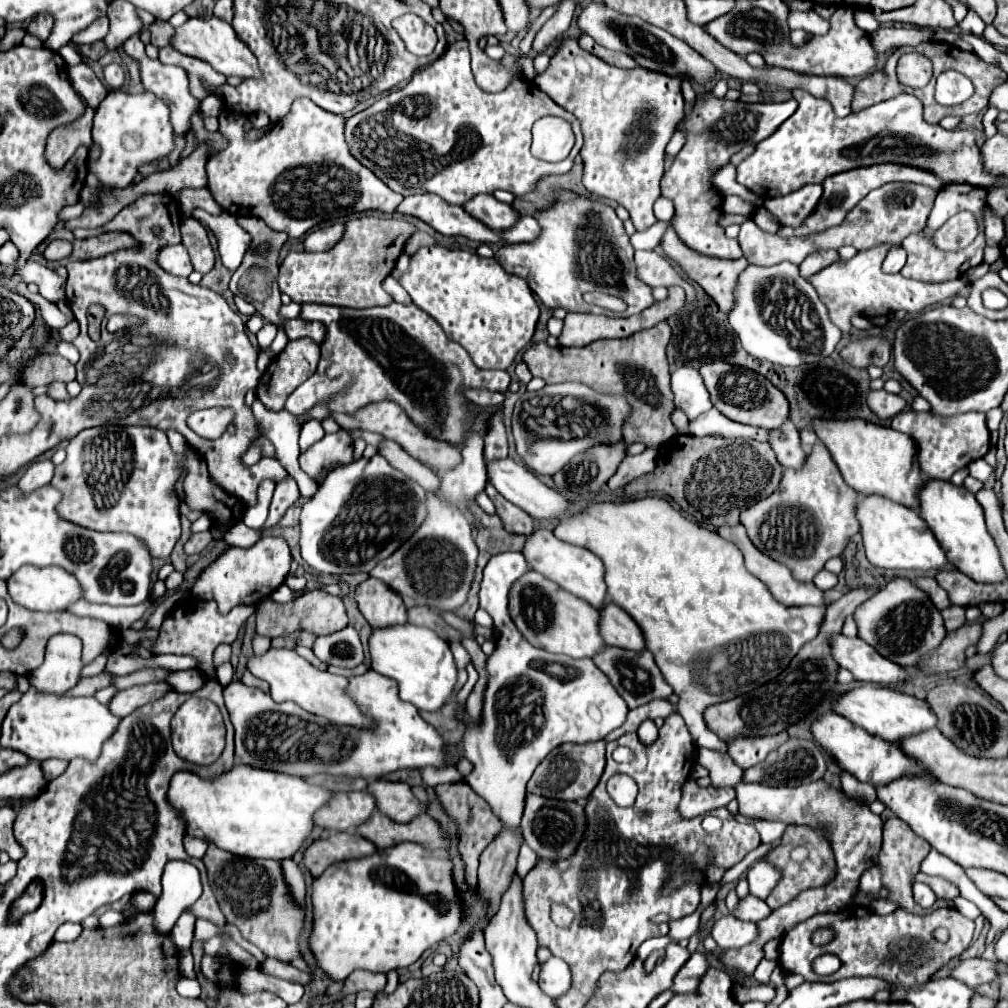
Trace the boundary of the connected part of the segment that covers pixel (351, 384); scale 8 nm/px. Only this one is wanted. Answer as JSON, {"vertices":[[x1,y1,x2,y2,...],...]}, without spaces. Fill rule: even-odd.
{"vertices":[[305,303,301,305,299,317,327,323,327,339,321,345,321,359,319,359,317,371,311,375,311,379,299,385,285,403,285,411,289,411,295,417,311,411,315,405,323,401,327,401,329,411,353,413,365,407,367,403,391,399,399,403,405,409,405,413,417,425,423,425,423,429,433,437,461,445,469,429,475,429,481,435,485,435,485,427,487,427,487,415,473,415,463,407,465,397,461,395,461,391,467,387,485,387,489,391,503,393,511,383,511,377,507,375,507,371,483,371,475,367,469,353,459,343,449,341,443,329,439,327,439,323,417,305,391,303,387,307,343,309,335,305]]}

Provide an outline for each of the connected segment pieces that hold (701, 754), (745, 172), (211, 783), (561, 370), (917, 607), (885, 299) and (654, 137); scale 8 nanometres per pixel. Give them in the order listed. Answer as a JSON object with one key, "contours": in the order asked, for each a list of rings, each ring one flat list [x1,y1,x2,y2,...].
{"contours":[[[699,747,697,749,697,763,709,769,711,783,715,787,735,787,737,789,737,801,739,801,739,813,749,815,749,817,759,817,765,821,779,821,787,825,811,825,811,827,825,827,825,837,833,849,835,855,835,865,837,873,833,881,825,883,819,889,811,891,801,891,791,903,771,911,769,917,761,919,757,923,757,939,745,947,739,949,729,949,719,955,719,961,729,967,731,971,749,977,759,961,763,959,763,945,771,939,781,937,785,931,793,929,799,921,809,919,815,913,825,913,825,911,839,911,845,909,853,903,853,895,859,885,859,877,867,867,871,867,881,851,881,829,883,821,879,815,869,811,867,803,859,803,859,799,847,797,843,791,835,791,831,785,827,785,823,779,799,785,799,787,767,787,759,783,743,783,741,775,743,769,737,767,729,755,713,749]],[[795,89,793,97,797,99,799,107,797,111,765,141,761,141,753,155,749,155,739,167,737,167,737,181,745,185,749,191,753,191,759,197,777,197,797,191,803,185,809,183,823,183,827,177,835,173,843,173,857,167,867,167,875,163,901,163,901,165,913,165,923,167,929,171,935,171,945,183,969,183,975,187,993,187,995,177,987,175,981,167,981,151,975,145,975,135,971,129,953,129,947,131,941,125,931,125,923,119,923,107,919,99,913,95,897,95,895,99,881,101,879,105,871,105,859,113,851,113,849,117,835,117,831,103,827,99,813,97,811,93,803,89]],[[233,765,215,779,201,779,191,771,173,775,167,801,185,819,189,837,203,839,223,851,253,859,289,859,309,837,313,813,331,799,331,791,309,785,299,777]],[[657,323,647,331,639,331,625,339,597,339,585,347,549,347,545,341,531,343,523,353,533,377,541,377,545,383,577,381,599,393,623,395,631,405,631,415,623,425,623,439,627,443,643,441,647,447,659,447,667,439,677,435,669,415,675,409,669,387,669,369,665,347,669,343,669,325]],[[895,577,877,595,867,599,867,603,861,603,855,609,853,619,857,623,857,635,863,641,867,641,885,659,903,667,915,667,919,655,939,647,947,635,941,613,929,595,905,577]],[[889,243,871,247,871,249,863,249,853,259,849,259,849,261,839,259,831,267,825,267,823,271,819,271,817,275,813,275,809,279,809,283,817,289,821,301,827,305,831,321,843,331,843,335,849,335,849,331,851,331,849,319,853,315,865,315,865,317,893,315,899,309,905,309,905,311,917,315,923,309,961,293,963,287,967,285,965,279,955,279,955,281,933,285,933,283,919,283,913,279,905,279,903,275,885,275,881,271,881,263,883,263,885,255,889,253,889,249,891,249]],[[561,39,555,47,549,67,535,75,535,87,549,95,557,105,571,111,579,123,585,137,583,143,583,185,599,197,607,197,623,205,631,213,631,221,637,231,649,229,657,223,653,215,653,203,661,195,659,181,663,177,663,159,665,159,665,145,669,143,671,135,679,119,685,115,685,103,681,95,681,81,679,75,667,75,661,71,651,71,643,67,635,69,621,69,611,67,609,63,601,61,593,53,579,47,577,39]]]}

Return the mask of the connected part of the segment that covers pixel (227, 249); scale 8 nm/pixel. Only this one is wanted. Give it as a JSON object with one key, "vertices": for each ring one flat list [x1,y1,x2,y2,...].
{"vertices":[[197,209,193,213,193,217,197,217,201,223,205,223,211,233,217,237,219,243,219,255,223,259,223,265,231,271,235,271,241,265,243,255,247,253,247,247,251,243,251,235,241,229,235,221,235,215,223,211,219,217,213,217,209,213,205,213,203,209]]}

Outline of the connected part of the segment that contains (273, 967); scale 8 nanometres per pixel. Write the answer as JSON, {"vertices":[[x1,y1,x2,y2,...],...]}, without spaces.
{"vertices":[[267,957,267,959,261,963,259,969,261,969,265,975,273,975,273,977,287,979,287,981,301,983,301,985,305,985,305,983,311,981,311,975,309,975,309,973,299,971,299,969,295,969,293,965,283,963,283,961,279,961,279,959,269,959,269,957]]}

